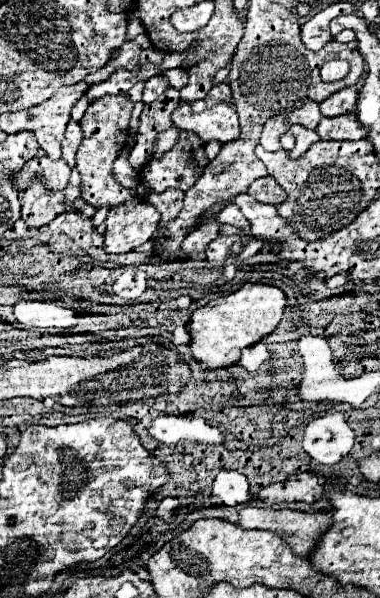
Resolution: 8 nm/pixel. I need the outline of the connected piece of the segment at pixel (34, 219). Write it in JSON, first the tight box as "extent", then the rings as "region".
{"extent":[20,177,80,227],"region":[[[34,177],[34,181],[30,181],[28,189],[24,189],[20,195],[22,219],[26,221],[28,227],[46,225],[62,211],[72,209],[72,201],[76,199],[76,195],[80,197],[78,187],[50,193],[50,189],[42,189],[42,181],[38,181],[38,177]]]}

